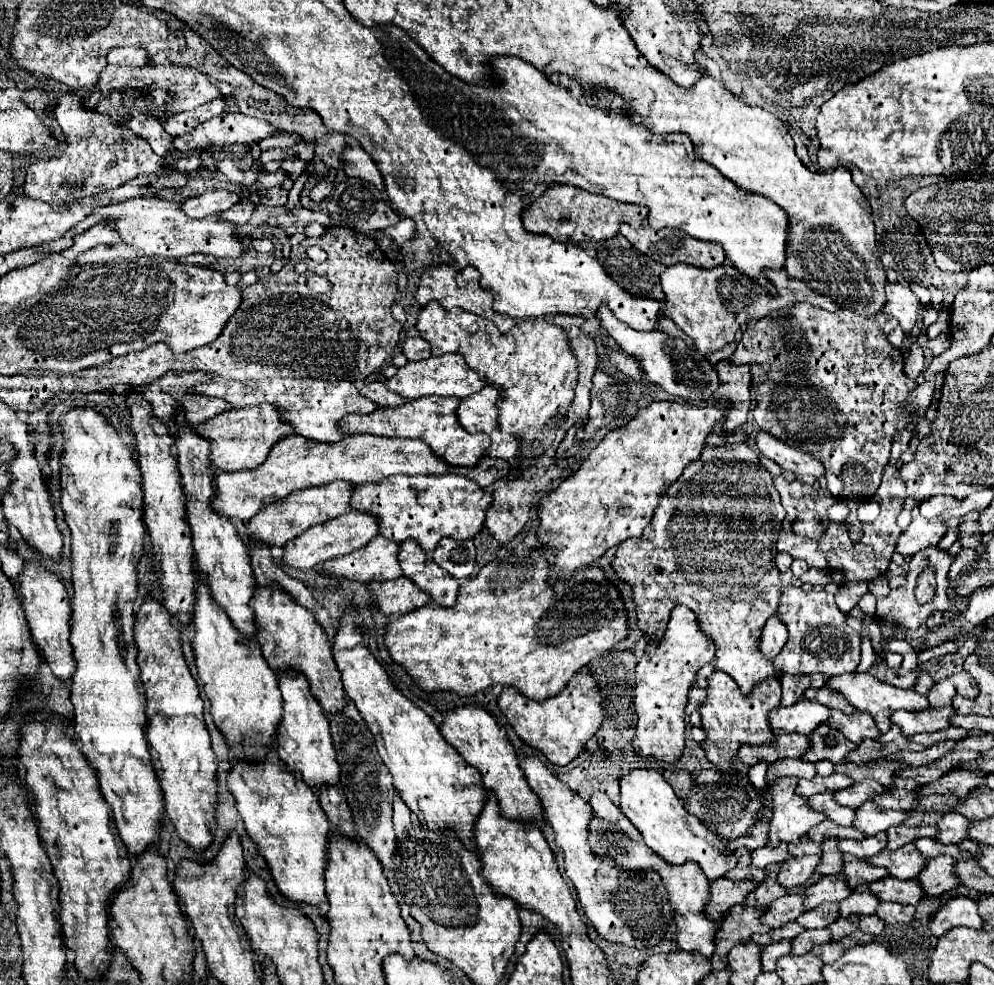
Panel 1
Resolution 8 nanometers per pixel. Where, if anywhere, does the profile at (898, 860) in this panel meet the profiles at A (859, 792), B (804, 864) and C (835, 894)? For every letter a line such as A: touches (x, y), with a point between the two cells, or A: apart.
A: apart
B: apart
C: apart

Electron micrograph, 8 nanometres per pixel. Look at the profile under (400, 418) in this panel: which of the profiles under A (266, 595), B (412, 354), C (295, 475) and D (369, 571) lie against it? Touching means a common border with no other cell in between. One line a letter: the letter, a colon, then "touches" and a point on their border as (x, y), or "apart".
A: apart
B: apart
C: touches (406, 438)
D: apart

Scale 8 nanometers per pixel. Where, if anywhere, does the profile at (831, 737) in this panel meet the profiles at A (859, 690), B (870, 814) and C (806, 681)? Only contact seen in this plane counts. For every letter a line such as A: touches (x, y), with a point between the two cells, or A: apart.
A: apart
B: apart
C: apart

